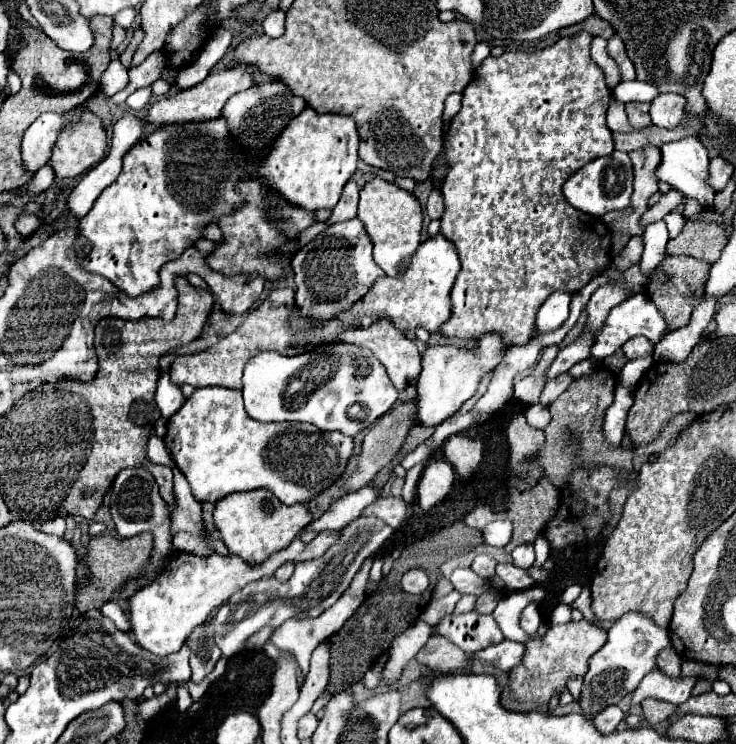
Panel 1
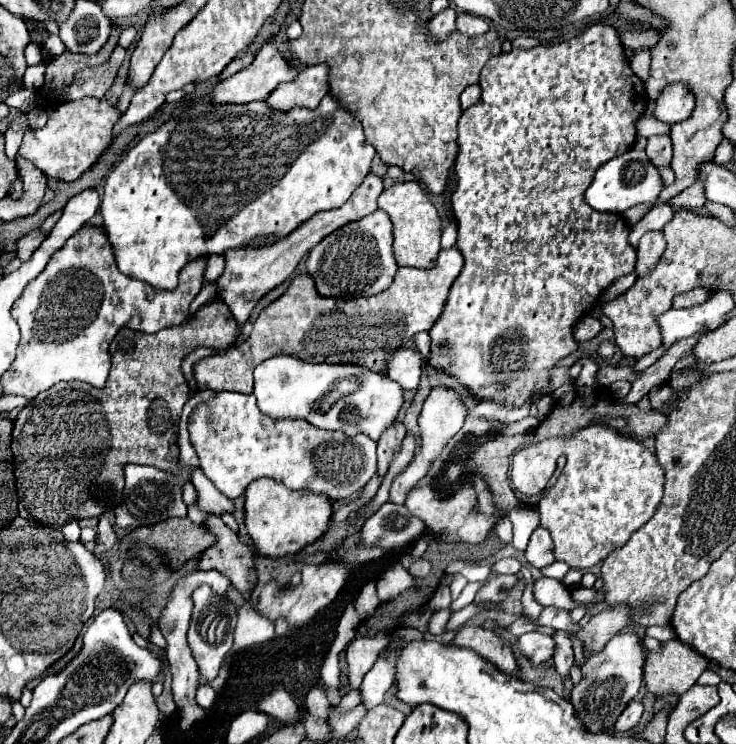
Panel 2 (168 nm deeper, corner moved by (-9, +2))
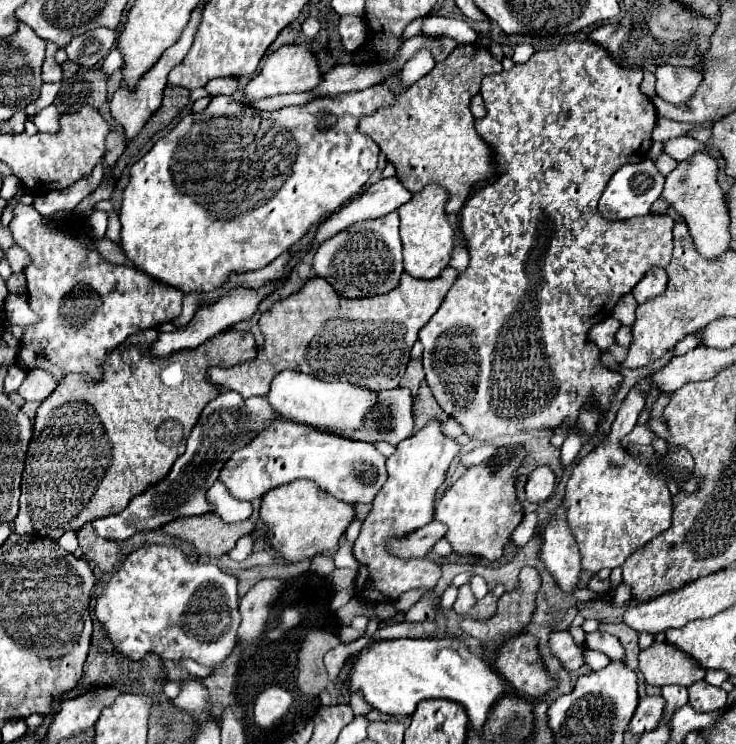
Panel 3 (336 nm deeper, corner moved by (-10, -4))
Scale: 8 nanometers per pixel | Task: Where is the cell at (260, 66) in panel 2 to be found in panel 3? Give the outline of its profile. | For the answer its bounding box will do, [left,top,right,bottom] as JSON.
[244,43,322,103]

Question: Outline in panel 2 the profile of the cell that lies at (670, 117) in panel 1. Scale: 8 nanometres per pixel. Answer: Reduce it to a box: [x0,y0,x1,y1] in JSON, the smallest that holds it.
[655,83,695,123]

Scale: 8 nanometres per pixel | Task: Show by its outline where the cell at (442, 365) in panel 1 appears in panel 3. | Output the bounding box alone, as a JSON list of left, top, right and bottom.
[354,421,460,603]

